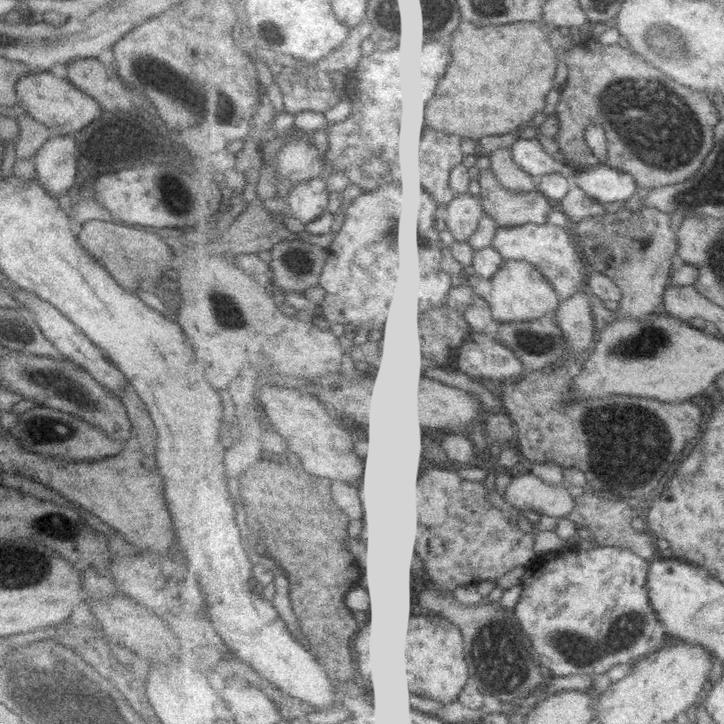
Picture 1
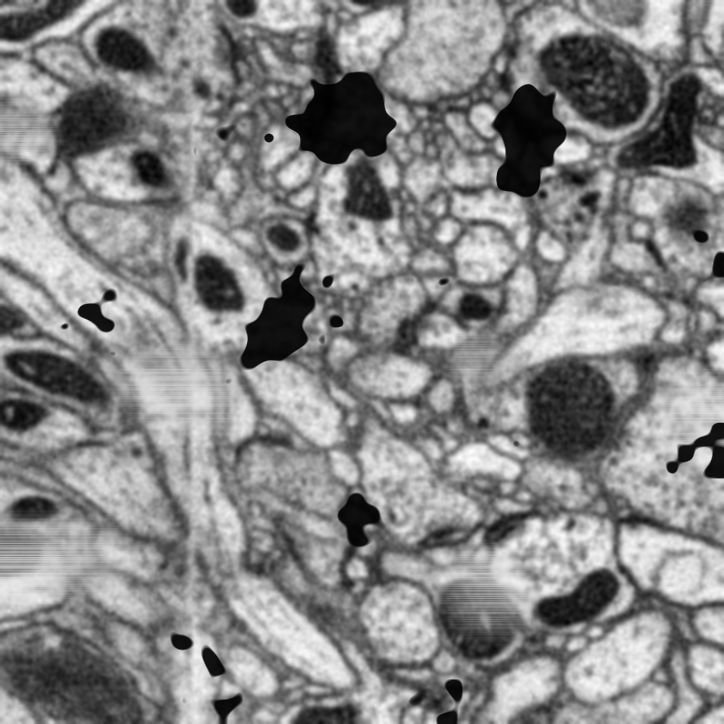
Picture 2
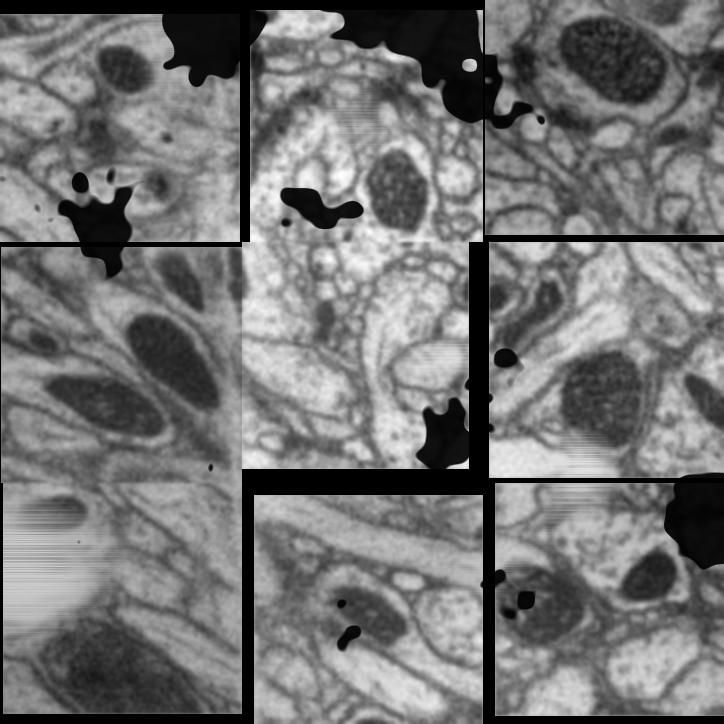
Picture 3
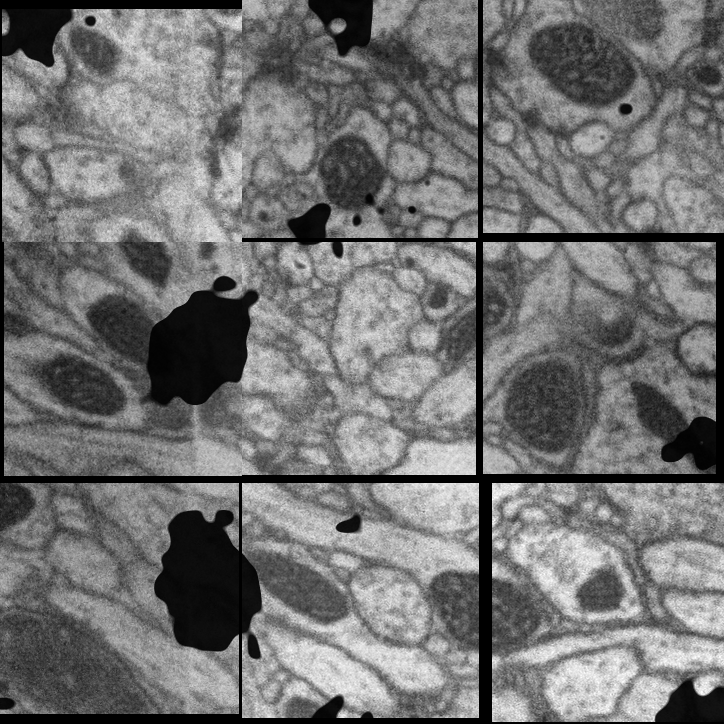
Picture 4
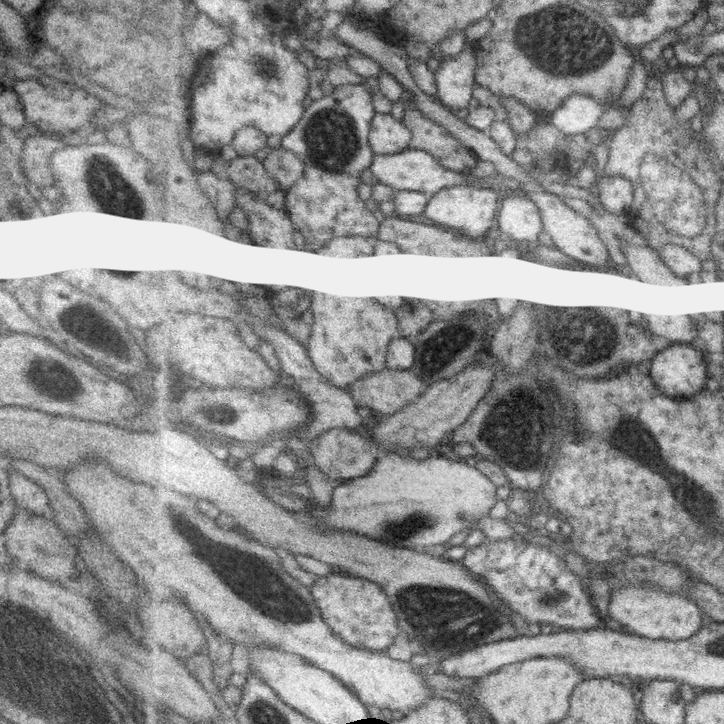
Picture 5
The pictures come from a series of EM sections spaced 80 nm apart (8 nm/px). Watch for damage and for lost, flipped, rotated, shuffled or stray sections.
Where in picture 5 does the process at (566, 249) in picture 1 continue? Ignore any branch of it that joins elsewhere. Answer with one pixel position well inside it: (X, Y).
(416, 170)

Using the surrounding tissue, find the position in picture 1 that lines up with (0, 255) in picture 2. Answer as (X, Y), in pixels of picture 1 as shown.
(9, 270)

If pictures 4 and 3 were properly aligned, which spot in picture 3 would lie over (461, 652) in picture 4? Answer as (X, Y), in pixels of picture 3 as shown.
(525, 645)

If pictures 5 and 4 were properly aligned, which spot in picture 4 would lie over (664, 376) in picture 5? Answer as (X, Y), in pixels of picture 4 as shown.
(683, 356)

